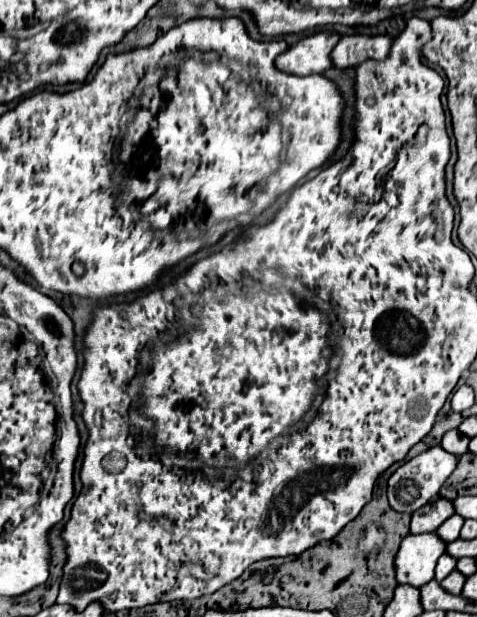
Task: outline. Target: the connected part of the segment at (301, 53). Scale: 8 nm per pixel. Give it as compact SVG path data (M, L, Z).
M316 32L304 36L296 46L276 58L276 66L280 70L288 70L288 74L308 76L308 74L322 74L334 66L330 54L332 48L338 44L338 32Z

